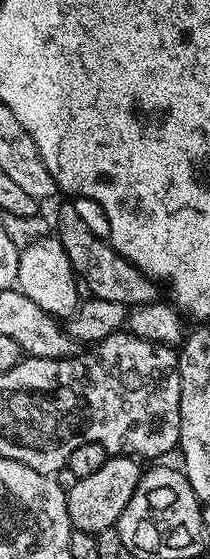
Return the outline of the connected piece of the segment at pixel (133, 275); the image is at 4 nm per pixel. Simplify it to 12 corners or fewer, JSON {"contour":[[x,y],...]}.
{"contour":[[65,205],[55,237],[68,268],[99,299],[127,307],[158,286]]}

